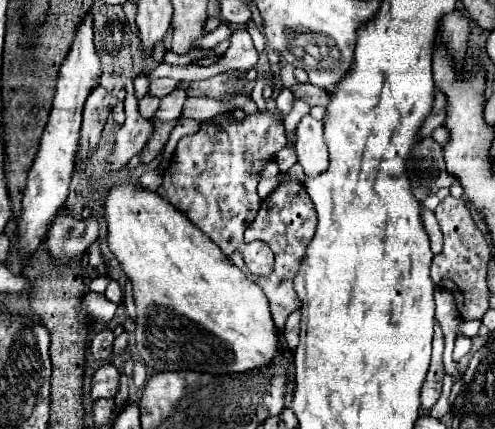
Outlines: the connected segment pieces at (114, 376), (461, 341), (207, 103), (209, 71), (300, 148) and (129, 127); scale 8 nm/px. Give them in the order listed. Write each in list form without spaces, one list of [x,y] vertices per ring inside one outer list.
[[[104,364],[96,370],[92,376],[92,388],[90,388],[90,398],[100,400],[100,398],[114,398],[118,392],[120,384],[120,372],[114,364]]]
[[[459,335],[455,339],[453,360],[458,362],[460,358],[466,355],[472,347],[472,339],[463,335]]]
[[[192,97],[185,101],[182,114],[185,118],[192,118],[197,121],[212,120],[220,114],[233,112],[237,107],[228,106],[223,101],[207,97]]]
[[[240,28],[232,34],[230,48],[226,50],[224,58],[208,68],[202,66],[202,78],[210,78],[220,72],[246,72],[254,68],[256,62],[258,62],[258,52],[252,44],[252,38],[244,28]]]
[[[304,116],[296,126],[296,156],[308,178],[318,176],[328,168],[328,148],[322,138],[322,122]]]
[[[133,80],[124,84],[127,96],[124,100],[126,122],[116,134],[116,146],[114,154],[110,156],[112,170],[120,170],[134,154],[138,154],[150,140],[150,134],[154,134],[154,124],[150,120],[144,120],[137,108],[137,99],[134,98]]]

